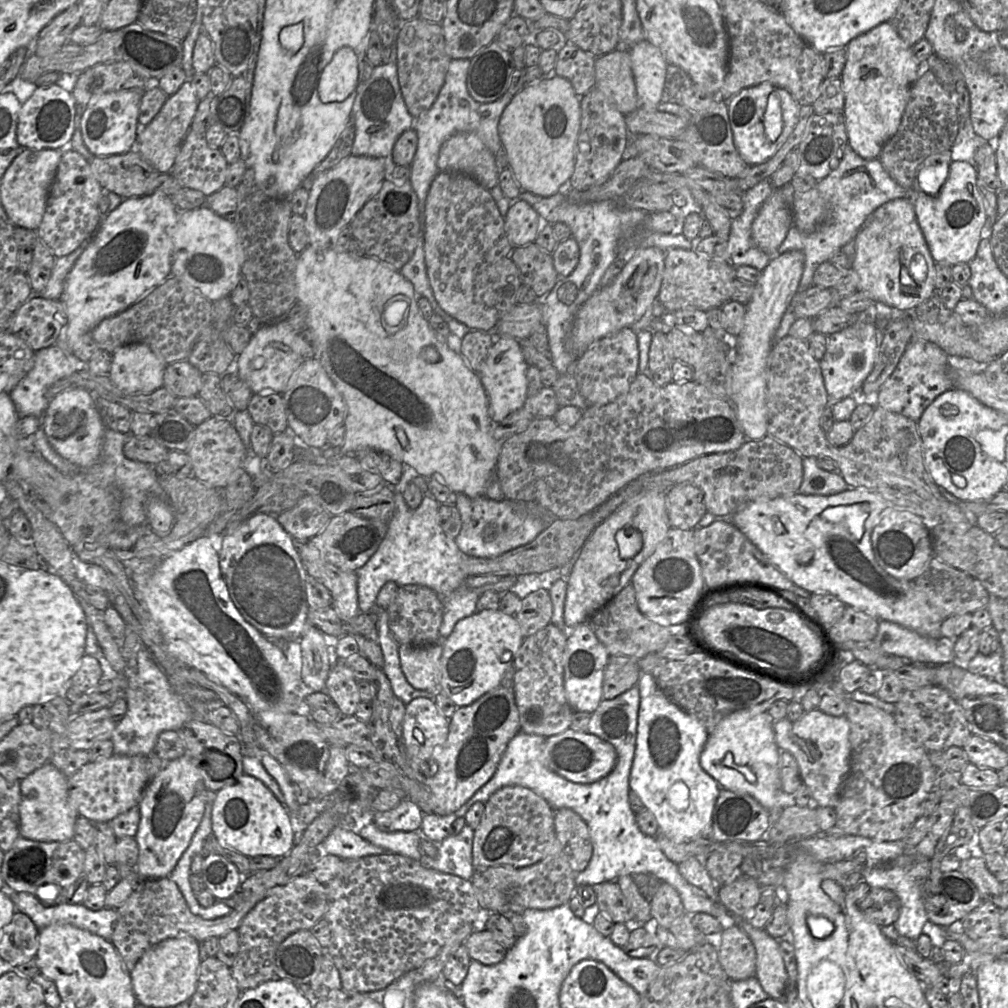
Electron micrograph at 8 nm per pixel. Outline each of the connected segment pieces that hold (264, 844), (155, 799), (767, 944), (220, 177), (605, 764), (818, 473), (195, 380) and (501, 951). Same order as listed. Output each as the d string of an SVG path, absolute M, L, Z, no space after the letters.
M248 774L216 794L212 806L212 833L226 847L247 857L286 856L294 844L294 830L289 811L259 779Z
M186 755L170 761L151 779L139 803L141 817L135 836L139 846L136 871L142 879L169 877L190 845L207 802L208 789L204 778Z
M738 921L738 926L748 935L756 949L755 978L769 997L782 999L788 982L788 976L779 950L779 940L771 937L764 928L755 928L747 921Z
M189 130L171 174L180 185L208 197L226 185L228 165L221 151L207 144L204 135Z
M573 729L546 738L544 752L549 769L575 783L593 783L602 779L612 771L617 761L616 750L609 742L589 732Z
M803 457L803 481L797 493L828 496L849 488L839 472L825 471L818 466L816 458Z
M188 360L173 362L165 367L163 386L176 397L195 397L200 390L201 376Z
M488 930L473 931L464 945L471 960L483 965L500 963L507 954L507 949Z

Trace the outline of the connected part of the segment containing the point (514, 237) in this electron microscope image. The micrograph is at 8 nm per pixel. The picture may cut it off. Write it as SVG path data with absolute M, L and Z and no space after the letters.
M524 200L513 202L504 221L507 237L513 247L534 243L544 224L534 208Z

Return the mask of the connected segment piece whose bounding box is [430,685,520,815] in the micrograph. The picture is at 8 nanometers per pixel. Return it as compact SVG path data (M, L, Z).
M501 685L489 691L474 703L459 707L450 718L446 742L434 753L437 772L430 780L433 795L433 813L447 815L464 805L494 775L510 740L520 732L519 711L513 688Z

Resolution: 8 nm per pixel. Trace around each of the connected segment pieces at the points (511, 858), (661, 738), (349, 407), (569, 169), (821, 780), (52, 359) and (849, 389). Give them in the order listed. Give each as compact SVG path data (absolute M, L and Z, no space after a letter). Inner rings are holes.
M505 786L496 791L485 803L480 824L474 830L474 870L493 866L524 868L541 861L556 839L554 813L545 799L526 787Z
M641 672L637 687L641 700L630 789L638 794L645 808L655 816L659 833L677 843L706 837L711 830L713 810L721 790L718 782L700 765L700 755L709 733L697 718L682 710L661 692L652 674Z
M308 245L297 257L296 271L296 298L301 302L307 314L307 328L311 330L315 340L315 358L319 360L326 373L333 381L345 403L345 440L340 452L352 455L354 452L370 448L386 453L413 468L419 475L425 478L435 478L446 484L456 493L463 493L469 497L485 495L486 487L490 479L495 475L496 466L500 455L501 443L496 441L492 434L492 420L489 414L488 397L477 373L473 371L460 353L451 350L446 341L440 340L431 330L428 320L423 317L418 304L417 294L413 284L406 279L399 270L386 263L370 257L355 256L347 251L336 251L331 247L319 247ZM394 300L405 301L408 304L406 317L397 327L387 327L383 322L383 310L385 306Z
M556 74L523 87L504 109L498 134L522 191L549 197L567 186L574 172L581 107L571 83Z
M818 708L805 712L797 721L790 721L783 718L773 722L776 743L781 751L790 752L799 765L801 778L810 791L813 804L822 807L836 807L841 787L850 771L851 744L850 744L850 725L845 716L828 715Z
M56 343L40 349L34 354L34 364L26 376L11 391L10 397L14 403L18 416L35 416L42 420L50 399L47 396L49 388L57 381L72 375L74 372L85 369L85 364L71 353L62 349Z
M874 305L857 315L856 321L845 329L828 335L824 357L820 361L824 385L831 402L858 395L869 373L872 372L883 332L875 323Z

